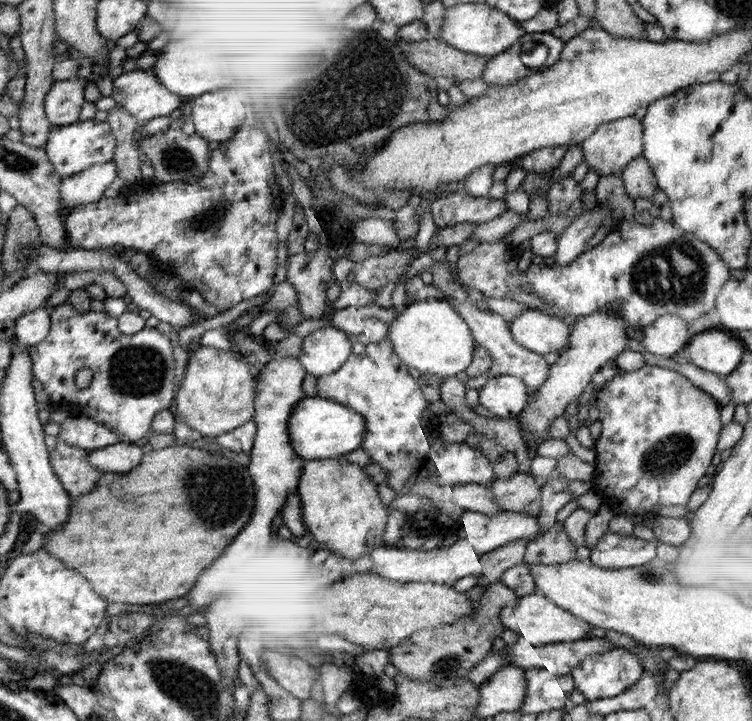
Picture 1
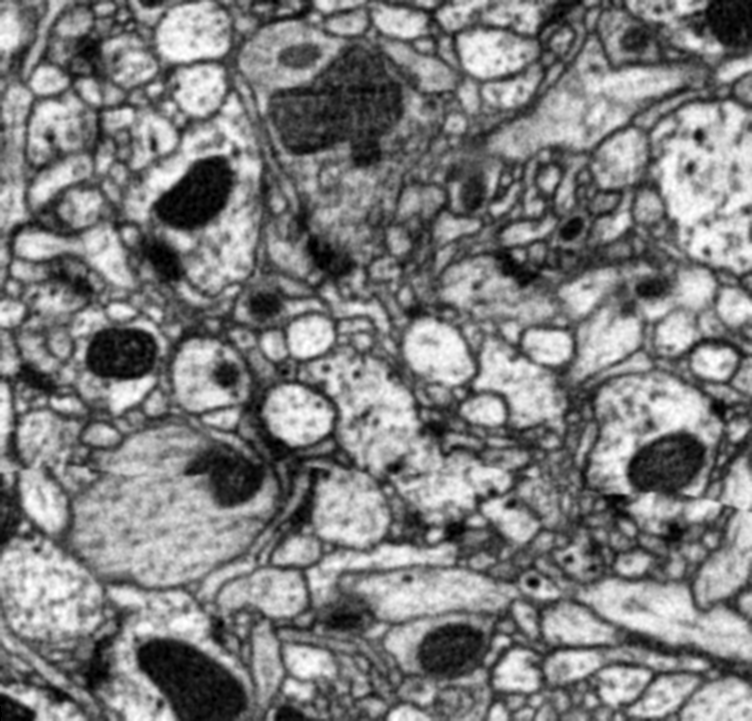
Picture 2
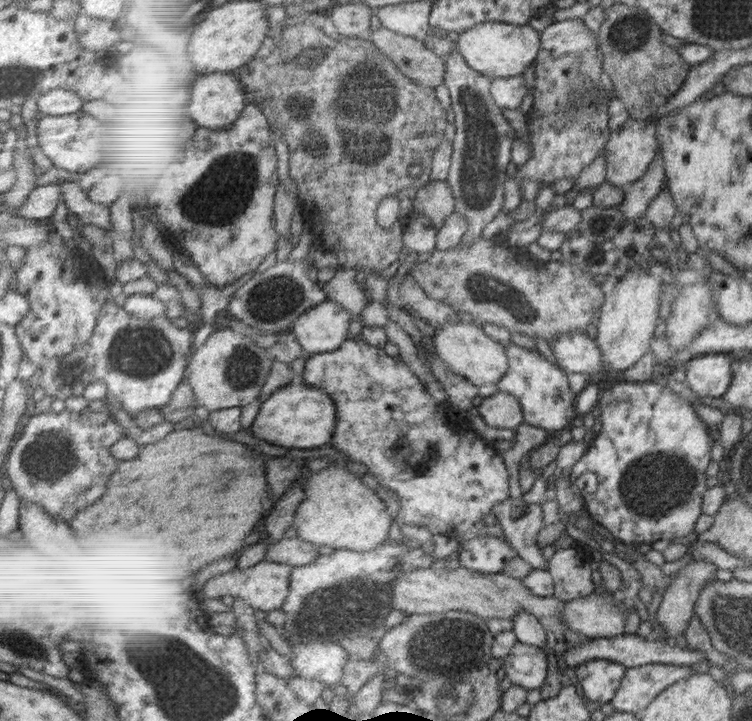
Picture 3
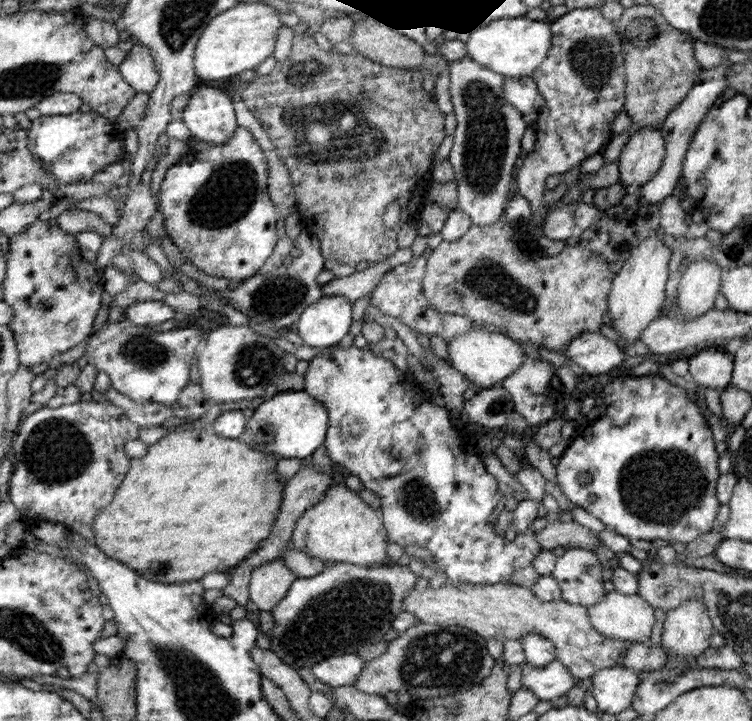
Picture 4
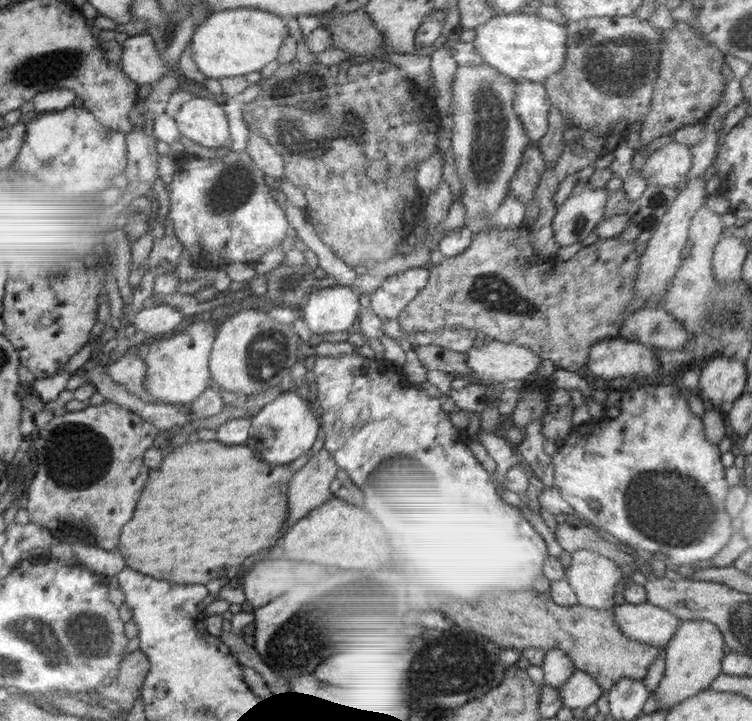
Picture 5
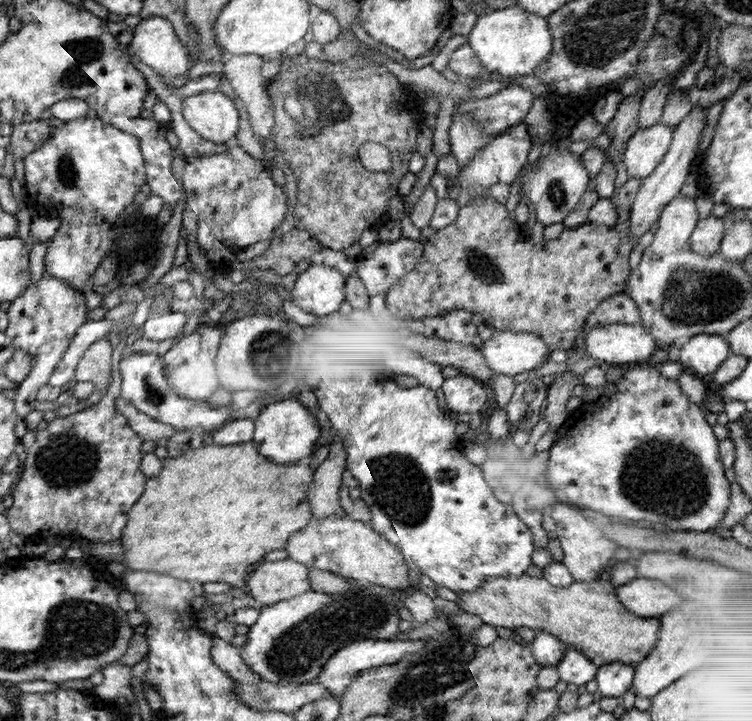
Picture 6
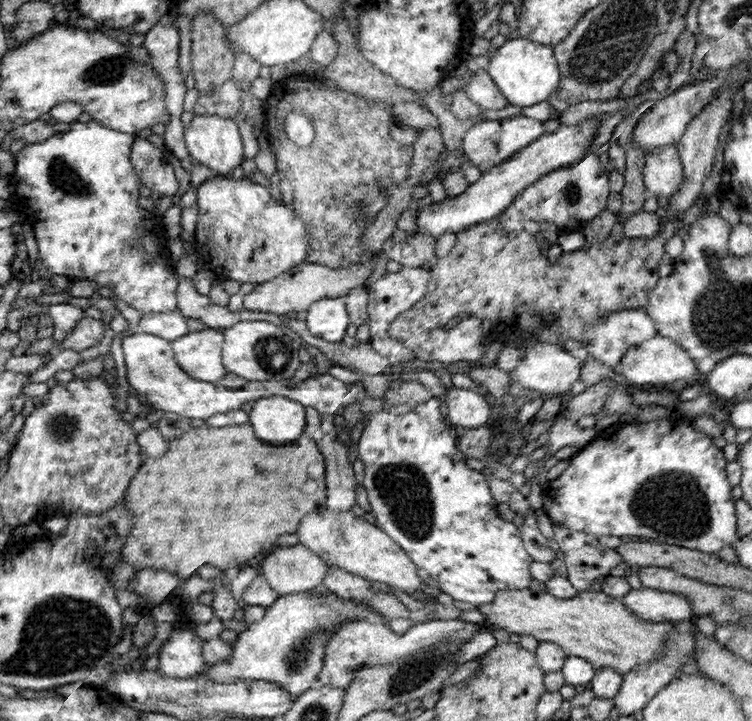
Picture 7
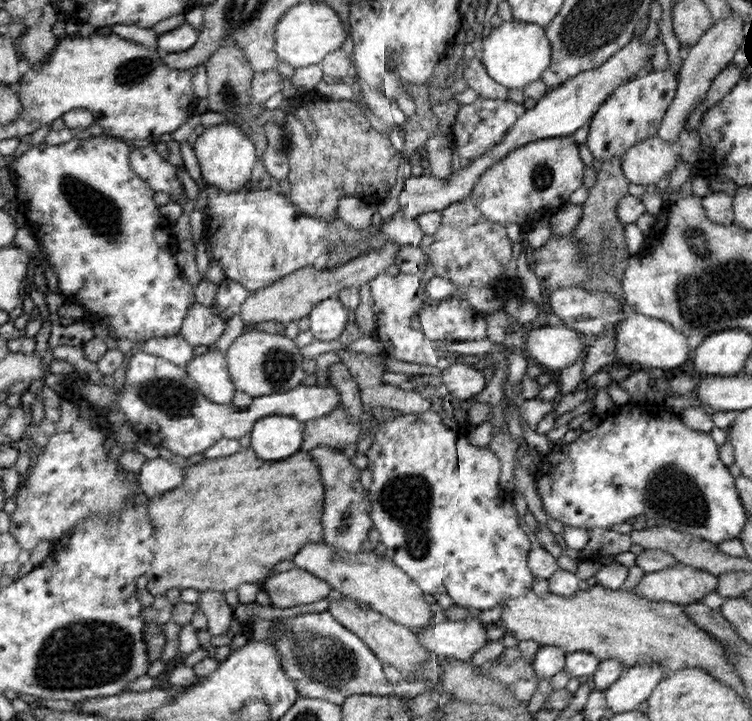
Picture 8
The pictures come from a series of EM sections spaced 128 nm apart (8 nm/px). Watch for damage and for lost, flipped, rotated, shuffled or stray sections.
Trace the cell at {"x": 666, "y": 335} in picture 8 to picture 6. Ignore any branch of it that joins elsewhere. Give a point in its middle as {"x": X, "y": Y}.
{"x": 611, "y": 345}

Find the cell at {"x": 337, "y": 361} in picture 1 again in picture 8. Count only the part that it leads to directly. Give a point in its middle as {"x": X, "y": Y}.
{"x": 327, "y": 321}

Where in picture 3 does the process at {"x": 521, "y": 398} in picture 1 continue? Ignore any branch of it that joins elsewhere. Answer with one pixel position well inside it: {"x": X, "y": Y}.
{"x": 503, "y": 411}

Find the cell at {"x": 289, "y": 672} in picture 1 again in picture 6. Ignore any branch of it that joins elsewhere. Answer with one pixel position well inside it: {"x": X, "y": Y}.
{"x": 361, "y": 656}

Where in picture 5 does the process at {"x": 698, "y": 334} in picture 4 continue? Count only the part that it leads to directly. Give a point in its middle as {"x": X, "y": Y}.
{"x": 654, "y": 327}

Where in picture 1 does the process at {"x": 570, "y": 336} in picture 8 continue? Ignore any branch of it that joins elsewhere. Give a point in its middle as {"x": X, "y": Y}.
{"x": 431, "y": 336}

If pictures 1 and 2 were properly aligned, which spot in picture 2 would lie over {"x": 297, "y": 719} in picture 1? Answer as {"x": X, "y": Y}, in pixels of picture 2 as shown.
{"x": 297, "y": 703}

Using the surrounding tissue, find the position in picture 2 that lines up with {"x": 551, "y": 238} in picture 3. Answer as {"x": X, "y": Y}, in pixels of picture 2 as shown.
{"x": 543, "y": 242}

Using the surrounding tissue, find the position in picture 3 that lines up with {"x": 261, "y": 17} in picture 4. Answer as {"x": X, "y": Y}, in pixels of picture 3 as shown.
{"x": 269, "y": 5}

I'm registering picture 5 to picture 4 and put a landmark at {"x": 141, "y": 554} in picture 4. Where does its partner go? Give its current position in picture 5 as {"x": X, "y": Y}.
{"x": 151, "y": 561}

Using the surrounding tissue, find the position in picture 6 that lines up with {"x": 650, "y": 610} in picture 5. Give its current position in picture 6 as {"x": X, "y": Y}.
{"x": 639, "y": 586}

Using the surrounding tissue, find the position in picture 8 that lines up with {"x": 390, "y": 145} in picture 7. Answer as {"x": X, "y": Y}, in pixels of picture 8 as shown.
{"x": 388, "y": 151}

